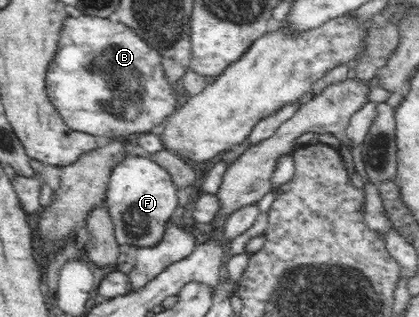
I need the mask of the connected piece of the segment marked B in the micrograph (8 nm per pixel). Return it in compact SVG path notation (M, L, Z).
M96 16L69 17L64 22L60 31L60 39L57 42L57 52L53 62L48 67L45 81L52 106L55 106L65 124L75 132L86 133L92 136L104 136L108 139L140 132L152 132L158 126L163 126L166 119L176 111L176 98L178 95L174 94L173 90L167 85L167 79L163 73L163 68L161 68L160 53L150 48L132 29L128 29L128 26L122 25L120 22L111 22L106 18L97 18Z

